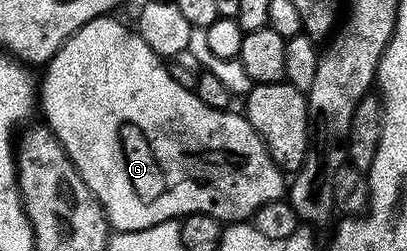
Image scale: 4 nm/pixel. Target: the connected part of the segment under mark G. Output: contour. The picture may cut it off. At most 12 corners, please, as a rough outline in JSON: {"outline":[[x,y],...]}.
{"outline":[[100,17],[43,115],[115,231],[285,195],[247,120]]}

